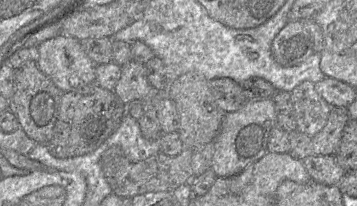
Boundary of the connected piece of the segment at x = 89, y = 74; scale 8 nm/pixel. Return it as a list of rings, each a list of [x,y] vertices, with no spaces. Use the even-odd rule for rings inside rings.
[[[58,35],[42,42],[35,49],[35,60],[63,93],[96,81],[96,64],[73,37]]]

